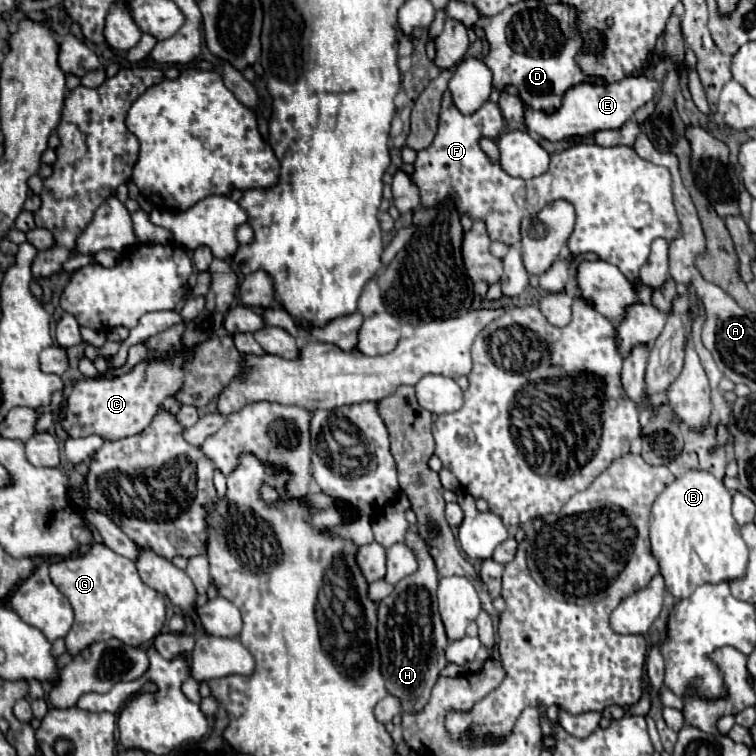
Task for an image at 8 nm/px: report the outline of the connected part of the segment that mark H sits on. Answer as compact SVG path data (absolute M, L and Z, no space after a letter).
M407 531L403 543L413 551L413 555L417 555L419 569L399 581L395 585L395 591L379 603L377 649L381 655L381 675L385 679L387 693L401 701L403 713L417 713L425 709L425 703L429 703L433 683L437 683L441 671L447 665L445 647L449 641L445 637L445 629L437 611L435 591L439 585L439 573L429 553L429 543L425 543L425 539L421 539L421 535L415 531Z

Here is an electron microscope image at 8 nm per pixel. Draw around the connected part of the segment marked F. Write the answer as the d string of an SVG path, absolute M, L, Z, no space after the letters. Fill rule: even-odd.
M447 91L445 97L443 97L441 115L439 115L439 131L437 131L433 143L431 143L427 149L423 149L423 151L417 153L417 159L415 159L415 163L413 163L413 165L415 165L415 173L411 175L411 181L413 181L413 183L417 185L417 189L419 189L421 207L423 207L423 209L425 209L425 207L435 207L437 201L451 199L451 201L455 203L455 209L457 209L459 217L467 215L471 221L481 219L481 221L485 223L487 231L489 231L489 239L491 239L491 241L501 239L501 243L513 247L513 245L521 243L521 231L519 231L519 227L521 227L521 221L523 221L525 217L533 217L537 211L541 211L541 209L543 209L547 203L551 203L551 201L565 199L565 201L573 203L573 205L575 205L575 211L577 211L576 224L568 239L570 253L573 253L573 255L595 253L595 255L599 255L603 261L613 263L615 267L619 267L619 271L621 271L629 281L635 281L635 279L639 277L639 269L641 269L641 265L645 263L645 259L649 257L649 249L651 249L653 239L663 237L663 239L667 239L667 241L673 241L673 239L679 239L679 237L681 237L681 223L679 223L679 219L677 219L677 213L675 213L675 207L673 207L671 189L669 189L669 185L671 185L671 175L669 175L669 171L667 171L665 167L659 167L659 165L653 165L653 163L649 163L649 161L643 161L643 159L641 159L633 149L629 149L629 147L609 147L609 149L607 149L607 147L601 147L601 145L583 145L583 143L581 143L581 145L573 145L573 147L569 147L569 149L565 149L565 151L561 151L561 153L553 153L553 155L551 155L551 165L549 165L549 171L547 171L547 173L543 173L543 175L539 175L539 177L535 177L535 179L529 179L529 181L525 181L525 179L513 179L513 177L509 177L499 165L493 165L493 163L487 159L487 155L483 153L483 149L479 147L479 141L481 141L481 139L485 139L485 137L501 137L501 131L503 131L503 117L501 117L499 107L497 107L495 103L487 101L487 103L485 103L479 111L475 111L473 115L461 115L461 113L457 111L457 107L453 105L451 95L449 95L449 91Z

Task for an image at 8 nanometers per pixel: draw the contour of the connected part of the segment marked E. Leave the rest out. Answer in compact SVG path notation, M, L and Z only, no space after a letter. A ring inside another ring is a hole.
M631 75L631 77L625 77L623 81L609 83L609 85L581 83L565 93L561 109L553 115L545 115L525 107L525 125L529 131L549 141L561 141L567 137L585 137L585 135L595 135L597 131L621 129L627 121L633 119L637 109L653 101L659 93L661 93L661 81L645 77L645 75L635 75L635 77Z

